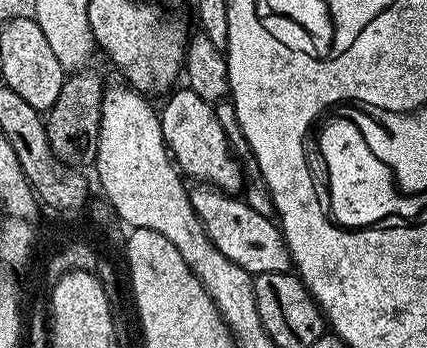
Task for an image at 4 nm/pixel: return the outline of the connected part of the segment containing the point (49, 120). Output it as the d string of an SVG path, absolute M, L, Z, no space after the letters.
M74 71L60 87L56 103L45 114L46 134L52 151L71 167L86 167L98 156L98 136L102 122L102 95L104 84L91 71Z

